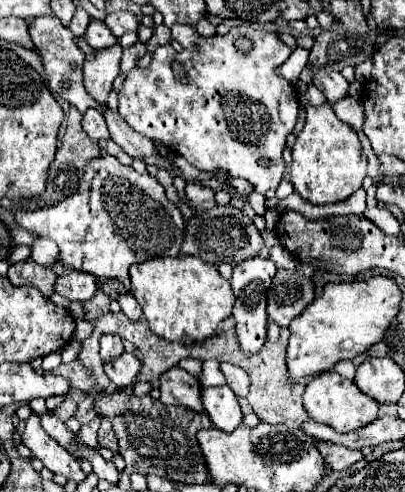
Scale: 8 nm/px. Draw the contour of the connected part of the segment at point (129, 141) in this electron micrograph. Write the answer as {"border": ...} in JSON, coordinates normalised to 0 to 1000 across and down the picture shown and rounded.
{"border":[[[259,215],[259,248],[274,272],[274,285],[289,289],[314,313],[323,313],[323,321],[348,321],[363,333],[383,333],[393,341],[412,337],[412,325],[398,321],[378,297],[373,285],[363,285],[358,276],[338,272],[333,264],[323,264],[314,256],[314,248],[294,236],[294,228],[279,228],[269,215]]]}

